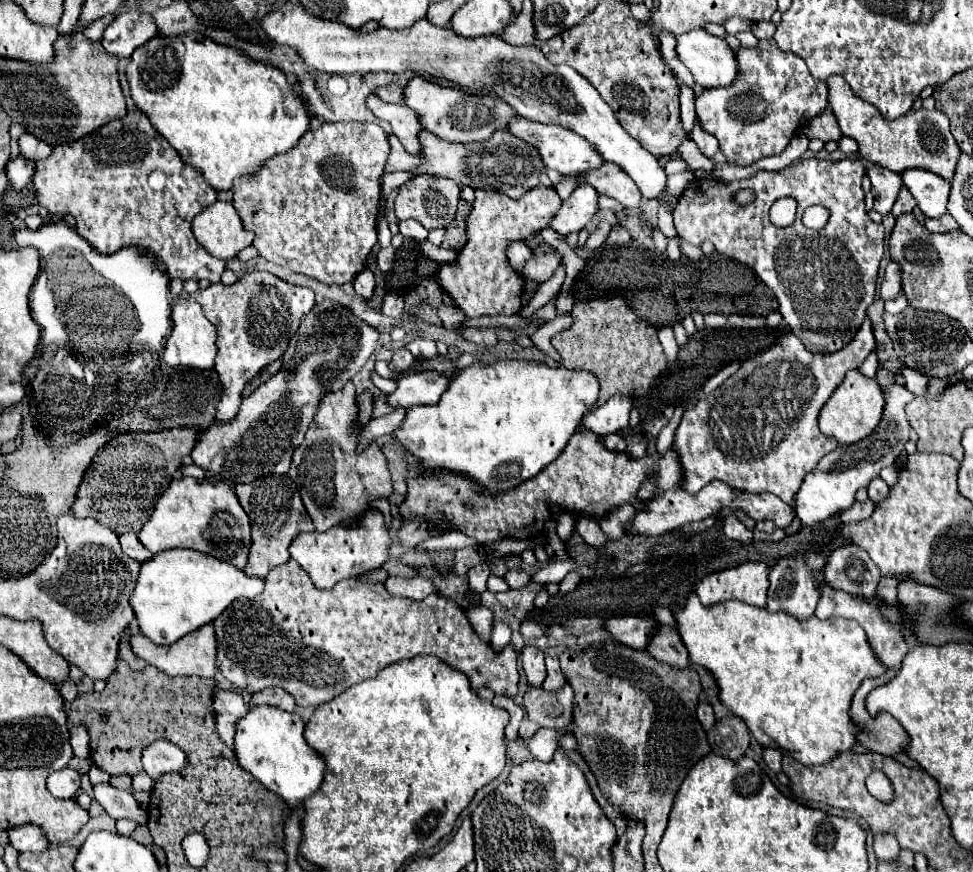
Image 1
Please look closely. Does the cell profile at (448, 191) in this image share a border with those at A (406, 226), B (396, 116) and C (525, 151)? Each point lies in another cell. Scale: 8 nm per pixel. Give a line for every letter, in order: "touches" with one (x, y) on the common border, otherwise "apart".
A: touches (416, 221)
B: apart
C: touches (432, 175)

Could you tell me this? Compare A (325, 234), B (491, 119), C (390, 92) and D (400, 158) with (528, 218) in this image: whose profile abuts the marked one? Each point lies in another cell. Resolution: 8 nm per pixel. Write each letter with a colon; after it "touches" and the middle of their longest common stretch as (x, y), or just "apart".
A: apart
B: apart
C: apart
D: apart

